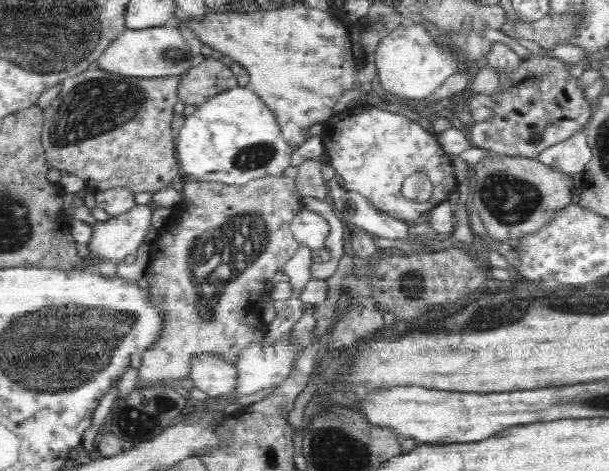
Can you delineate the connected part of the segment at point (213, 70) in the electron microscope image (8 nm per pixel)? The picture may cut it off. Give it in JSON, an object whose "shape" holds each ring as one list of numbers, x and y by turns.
{"shape":[[205,57,199,59,180,78,177,87,178,100,183,104,200,105,216,94,231,90,238,85,235,73,219,61]]}

